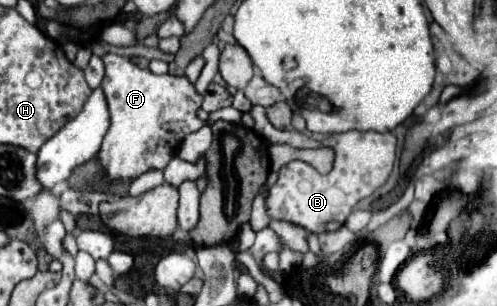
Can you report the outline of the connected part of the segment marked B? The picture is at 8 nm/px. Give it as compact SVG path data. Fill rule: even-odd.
M253 106L251 116L255 120L255 130L267 142L289 144L293 148L331 148L331 150L335 150L335 162L333 162L333 170L329 174L319 174L313 166L309 166L307 162L301 162L301 160L289 162L279 170L279 180L269 188L267 198L265 198L269 218L297 224L315 234L337 230L345 224L347 216L357 206L357 202L361 198L371 196L377 188L381 188L393 170L395 146L397 146L397 138L393 132L379 134L379 132L351 130L351 132L343 132L343 134L333 134L327 140L319 142L297 130L273 128L271 122L267 120L265 108L261 108L261 106Z

